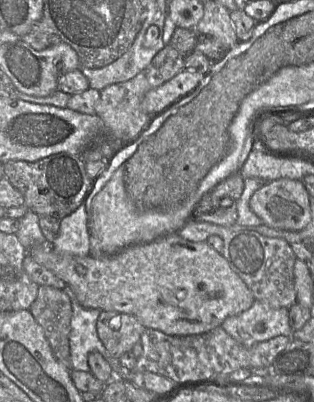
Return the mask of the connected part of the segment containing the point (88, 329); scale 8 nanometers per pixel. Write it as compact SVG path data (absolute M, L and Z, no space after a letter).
M66 286L62 290L70 299L72 305L71 330L69 346L72 370L90 372L88 354L99 352L113 369L113 377L127 378L127 372L121 366L119 359L112 357L100 341L96 323L101 310L87 309L80 305L74 292Z

